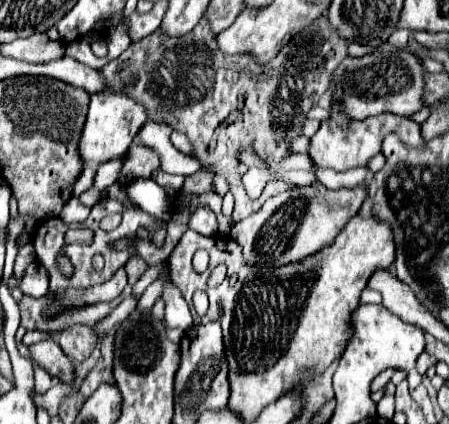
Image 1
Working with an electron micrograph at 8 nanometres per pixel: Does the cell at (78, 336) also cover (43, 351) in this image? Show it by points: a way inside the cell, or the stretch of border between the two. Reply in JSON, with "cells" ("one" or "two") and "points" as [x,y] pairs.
{"cells":"two","points":[[56,339],[57,343],[60,345],[60,348],[64,351],[64,354],[66,354],[66,356],[75,365]]}

